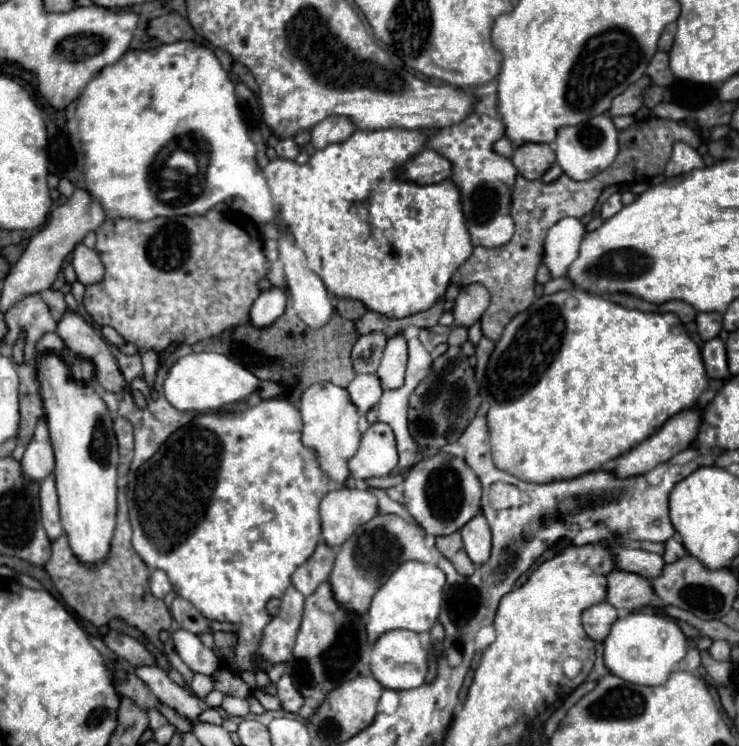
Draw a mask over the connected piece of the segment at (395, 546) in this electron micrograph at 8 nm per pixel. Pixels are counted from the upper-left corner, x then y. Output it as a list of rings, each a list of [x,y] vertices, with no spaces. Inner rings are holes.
[[[388,514],[384,518],[376,516],[376,518],[372,518],[372,522],[366,522],[360,528],[362,530],[356,530],[356,534],[352,538],[348,538],[348,542],[344,542],[344,546],[338,548],[340,552],[336,554],[334,570],[332,570],[328,582],[332,586],[336,602],[346,612],[354,612],[354,614],[362,616],[368,612],[368,606],[370,606],[376,590],[390,578],[390,574],[402,564],[404,558],[418,560],[418,562],[430,562],[434,554],[426,546],[424,530],[418,524],[408,522],[400,516],[394,516],[394,514]]]

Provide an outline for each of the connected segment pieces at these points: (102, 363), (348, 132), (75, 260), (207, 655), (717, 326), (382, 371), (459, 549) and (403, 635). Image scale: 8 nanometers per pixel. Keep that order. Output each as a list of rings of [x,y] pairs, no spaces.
[[[66,312],[62,320],[58,322],[56,334],[64,340],[66,348],[88,362],[94,364],[94,376],[98,384],[106,392],[122,392],[128,388],[116,358],[110,352],[110,346],[104,342],[104,338],[88,324],[80,314]]]
[[[330,116],[326,120],[322,120],[320,124],[316,124],[312,128],[312,146],[316,150],[326,148],[328,144],[336,144],[336,142],[344,142],[352,136],[352,132],[356,130],[356,126],[352,126],[352,122],[344,116]]]
[[[78,244],[74,248],[74,254],[72,254],[72,266],[76,270],[76,276],[78,280],[88,286],[92,282],[100,282],[100,278],[104,276],[104,266],[100,262],[100,256],[96,250],[84,246],[84,244]]]
[[[180,629],[172,634],[172,638],[174,638],[174,646],[176,646],[178,656],[188,664],[188,668],[192,672],[200,672],[200,674],[210,676],[214,670],[220,668],[218,656],[210,648],[206,648],[196,634]]]
[[[704,312],[704,314],[696,316],[696,324],[698,324],[700,338],[706,342],[706,340],[712,340],[712,338],[716,338],[720,334],[722,316],[718,312]]]
[[[396,336],[388,340],[376,376],[380,378],[384,388],[394,390],[404,384],[404,372],[406,372],[406,340],[404,336]]]
[[[460,532],[436,538],[436,548],[454,564],[454,568],[458,570],[458,574],[470,576],[470,574],[476,570],[476,566],[472,564],[472,560],[468,558],[468,554],[466,554],[466,550],[464,550]]]
[[[392,630],[382,634],[370,648],[370,670],[372,676],[390,690],[410,690],[426,684],[428,654],[420,644],[420,636],[412,630]]]

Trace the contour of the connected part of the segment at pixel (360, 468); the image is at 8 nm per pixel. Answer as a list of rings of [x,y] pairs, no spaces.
[[[384,422],[372,424],[362,434],[360,448],[348,462],[352,478],[366,480],[372,476],[388,476],[398,466],[396,436],[392,426]]]

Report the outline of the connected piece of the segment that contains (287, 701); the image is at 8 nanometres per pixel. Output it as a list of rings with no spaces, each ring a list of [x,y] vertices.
[[[284,674],[284,676],[278,680],[276,688],[278,688],[278,694],[276,694],[276,696],[278,696],[280,704],[282,704],[282,710],[286,710],[286,712],[298,712],[298,710],[302,708],[304,698],[302,698],[300,692],[294,688],[292,678],[290,678],[288,674]]]

